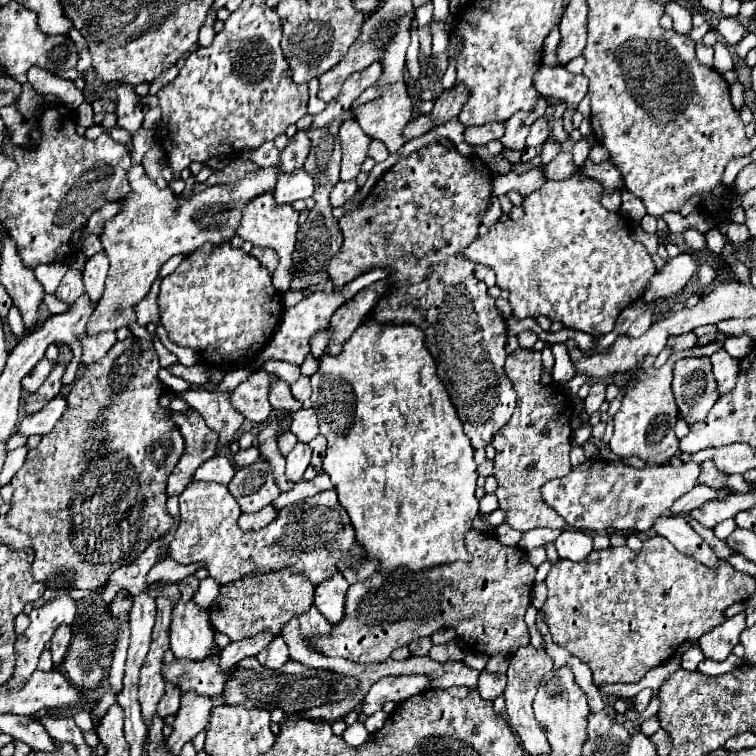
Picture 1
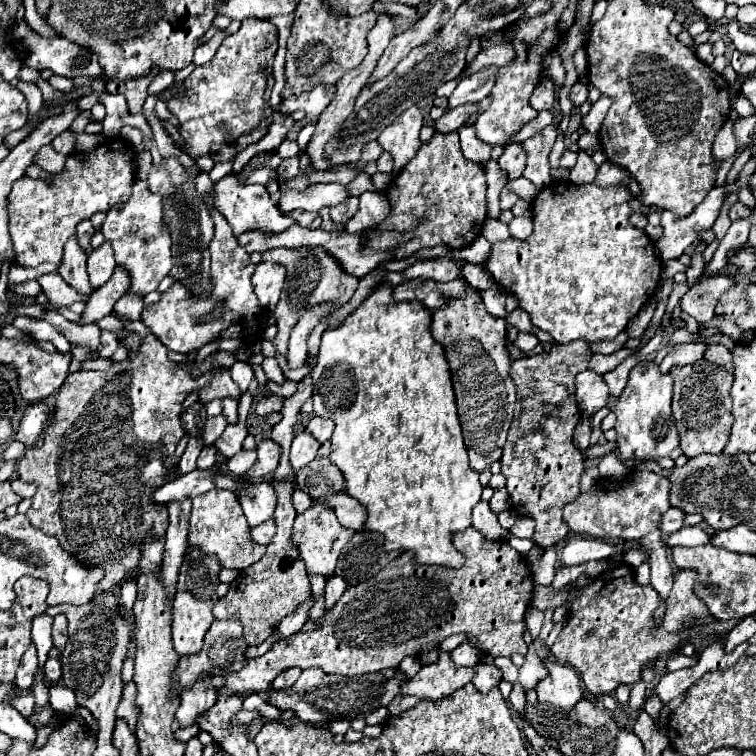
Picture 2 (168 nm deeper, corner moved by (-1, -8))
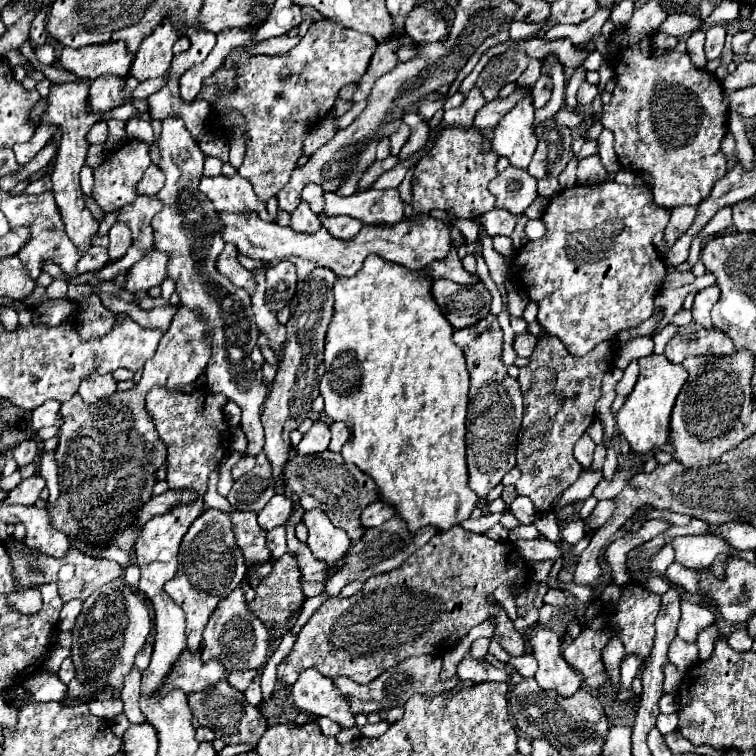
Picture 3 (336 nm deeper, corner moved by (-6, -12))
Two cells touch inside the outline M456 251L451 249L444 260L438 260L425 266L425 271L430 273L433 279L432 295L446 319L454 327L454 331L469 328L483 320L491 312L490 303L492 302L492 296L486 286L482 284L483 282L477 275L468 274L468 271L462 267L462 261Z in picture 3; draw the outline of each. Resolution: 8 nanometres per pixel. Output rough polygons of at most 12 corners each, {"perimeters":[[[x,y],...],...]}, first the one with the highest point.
{"perimeters":[[[456,251],[425,266],[433,280],[450,279],[460,284],[480,281],[468,274]],[[433,280],[432,295],[454,331],[491,312],[482,283]]]}

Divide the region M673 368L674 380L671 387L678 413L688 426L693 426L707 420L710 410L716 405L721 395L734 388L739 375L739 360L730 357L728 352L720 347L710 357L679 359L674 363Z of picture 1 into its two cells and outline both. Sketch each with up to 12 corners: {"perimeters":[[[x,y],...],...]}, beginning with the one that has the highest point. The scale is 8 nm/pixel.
{"perimeters":[[[722,347],[709,358],[719,395],[736,385],[739,360]],[[710,358],[679,359],[671,387],[688,426],[721,398]]]}

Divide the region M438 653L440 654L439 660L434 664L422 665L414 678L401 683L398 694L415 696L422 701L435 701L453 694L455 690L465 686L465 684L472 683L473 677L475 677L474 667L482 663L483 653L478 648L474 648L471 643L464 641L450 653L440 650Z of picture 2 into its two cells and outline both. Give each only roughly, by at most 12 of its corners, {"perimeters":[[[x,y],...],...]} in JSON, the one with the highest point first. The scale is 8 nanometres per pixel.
{"perimeters":[[[464,641],[450,652],[459,667],[482,663],[482,652]],[[440,651],[403,681],[398,694],[441,700],[472,683],[474,667],[459,667]]]}

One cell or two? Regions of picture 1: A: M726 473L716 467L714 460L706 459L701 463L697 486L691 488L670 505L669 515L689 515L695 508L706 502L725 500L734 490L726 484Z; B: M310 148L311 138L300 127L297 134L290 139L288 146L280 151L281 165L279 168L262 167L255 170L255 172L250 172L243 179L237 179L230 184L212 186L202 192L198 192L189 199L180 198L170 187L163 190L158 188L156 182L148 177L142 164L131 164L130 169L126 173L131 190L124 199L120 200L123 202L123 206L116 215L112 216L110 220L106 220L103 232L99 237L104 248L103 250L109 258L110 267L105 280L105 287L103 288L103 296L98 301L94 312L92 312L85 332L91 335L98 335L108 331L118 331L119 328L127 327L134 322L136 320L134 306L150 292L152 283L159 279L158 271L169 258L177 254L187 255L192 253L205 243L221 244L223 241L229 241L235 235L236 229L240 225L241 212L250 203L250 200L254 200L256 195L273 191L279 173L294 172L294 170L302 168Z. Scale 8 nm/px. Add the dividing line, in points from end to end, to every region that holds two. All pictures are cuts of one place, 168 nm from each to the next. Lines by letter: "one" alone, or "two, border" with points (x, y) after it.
A: two, border (697, 485), (703, 484), (713, 489), (725, 490), (729, 493)
B: one

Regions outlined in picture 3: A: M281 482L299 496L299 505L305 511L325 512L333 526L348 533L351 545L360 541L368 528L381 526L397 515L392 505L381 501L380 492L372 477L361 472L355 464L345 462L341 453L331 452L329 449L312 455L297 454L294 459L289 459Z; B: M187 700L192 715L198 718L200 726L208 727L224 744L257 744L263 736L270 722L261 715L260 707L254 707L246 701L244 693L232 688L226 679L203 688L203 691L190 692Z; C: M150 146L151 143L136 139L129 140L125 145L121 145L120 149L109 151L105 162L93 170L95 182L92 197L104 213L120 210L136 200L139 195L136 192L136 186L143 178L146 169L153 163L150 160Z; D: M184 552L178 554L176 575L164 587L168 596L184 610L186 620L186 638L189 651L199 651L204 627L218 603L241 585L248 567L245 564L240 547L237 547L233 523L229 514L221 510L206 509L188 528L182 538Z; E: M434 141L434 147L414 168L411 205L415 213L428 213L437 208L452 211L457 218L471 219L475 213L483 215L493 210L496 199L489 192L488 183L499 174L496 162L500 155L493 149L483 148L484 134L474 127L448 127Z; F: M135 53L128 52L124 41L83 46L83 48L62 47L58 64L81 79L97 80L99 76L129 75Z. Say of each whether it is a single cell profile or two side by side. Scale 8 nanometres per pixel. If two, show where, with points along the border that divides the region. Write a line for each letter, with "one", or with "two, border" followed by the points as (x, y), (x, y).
A: two, border (380, 501), (377, 500), (370, 503), (360, 513), (360, 522), (367, 528)
B: one
C: one
D: one
E: one
F: one

